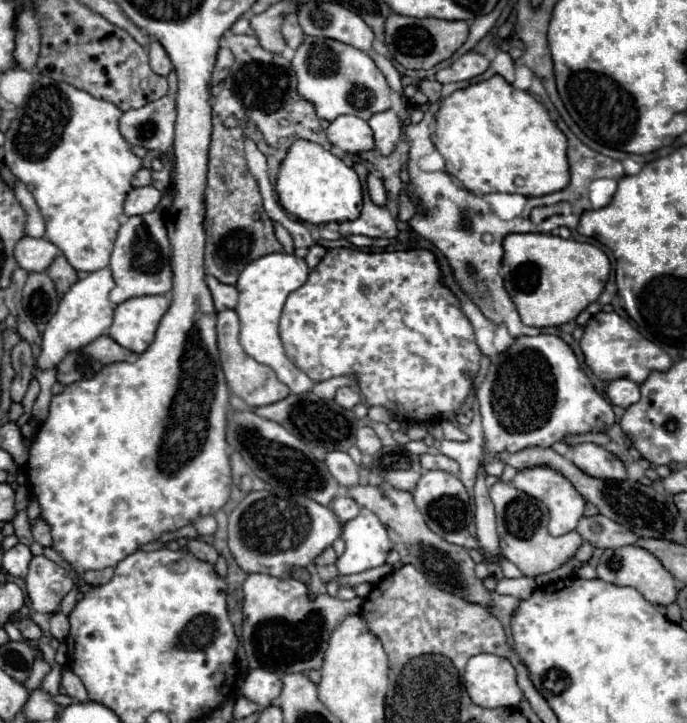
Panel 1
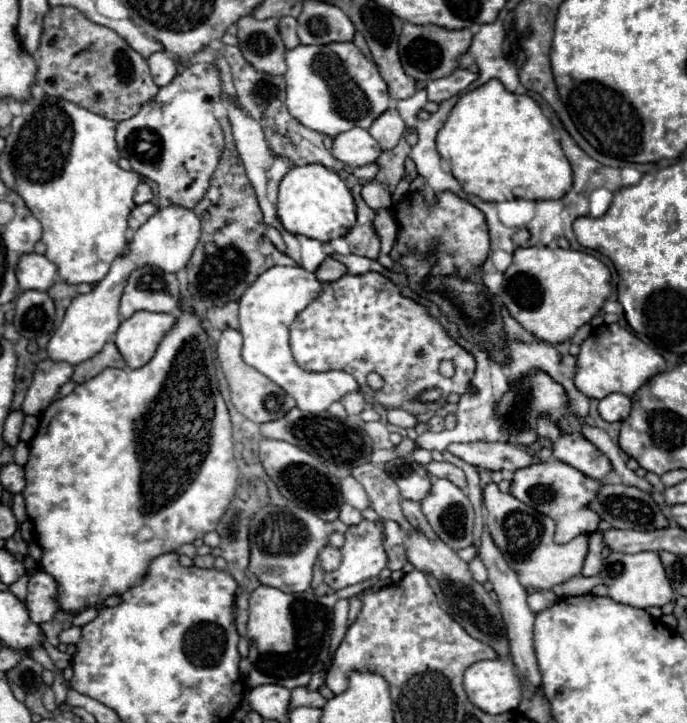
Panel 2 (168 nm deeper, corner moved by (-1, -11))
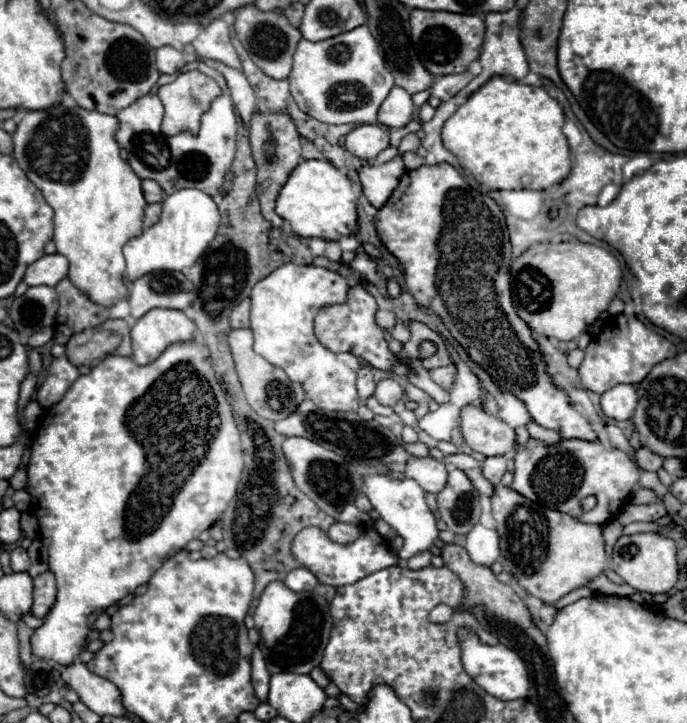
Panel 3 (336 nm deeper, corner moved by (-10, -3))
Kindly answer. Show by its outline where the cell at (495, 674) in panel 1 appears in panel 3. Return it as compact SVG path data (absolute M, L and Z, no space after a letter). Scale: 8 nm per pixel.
M470 628L458 630L458 644L462 648L462 664L464 664L466 672L490 696L496 696L500 700L526 698L526 694L528 694L528 670L526 670L524 660L512 648L508 648L504 644L488 646Z

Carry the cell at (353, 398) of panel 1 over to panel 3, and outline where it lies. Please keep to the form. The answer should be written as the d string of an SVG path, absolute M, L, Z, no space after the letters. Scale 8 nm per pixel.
M362 366L358 372L358 396L360 396L360 400L370 398L374 394L374 388L376 388L376 382L372 376L372 368Z

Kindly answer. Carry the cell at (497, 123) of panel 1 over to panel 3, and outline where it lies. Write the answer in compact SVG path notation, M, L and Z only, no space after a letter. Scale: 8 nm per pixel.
M494 76L446 120L442 142L490 190L546 190L562 182L572 166L562 124L562 108L544 88Z

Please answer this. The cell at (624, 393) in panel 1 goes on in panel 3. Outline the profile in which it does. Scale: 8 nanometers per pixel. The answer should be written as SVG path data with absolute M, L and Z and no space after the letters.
M618 384L600 396L600 408L612 420L630 420L636 402L636 388L630 384Z

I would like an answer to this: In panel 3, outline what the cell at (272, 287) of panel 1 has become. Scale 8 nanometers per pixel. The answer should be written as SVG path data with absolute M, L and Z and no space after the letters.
M284 264L252 288L250 328L254 332L254 352L270 364L282 368L292 382L302 384L306 398L328 412L354 412L360 406L356 392L356 372L360 360L350 352L328 352L316 334L314 318L324 306L344 304L348 280L338 272L318 266Z

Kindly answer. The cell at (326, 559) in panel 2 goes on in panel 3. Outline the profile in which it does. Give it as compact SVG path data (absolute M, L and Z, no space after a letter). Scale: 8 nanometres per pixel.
M334 522L328 530L328 536L334 540L334 542L340 542L340 544L350 544L354 542L358 536L360 536L360 526L356 524L346 524L346 522Z

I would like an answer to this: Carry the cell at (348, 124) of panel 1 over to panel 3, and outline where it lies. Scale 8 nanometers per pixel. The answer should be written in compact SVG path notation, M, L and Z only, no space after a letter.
M362 124L346 136L346 150L360 160L376 158L388 144L388 130L380 124Z

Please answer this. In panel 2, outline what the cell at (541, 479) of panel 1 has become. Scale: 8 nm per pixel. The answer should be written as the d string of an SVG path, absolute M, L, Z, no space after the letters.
M539 462L533 466L521 468L513 474L513 482L511 482L511 494L517 500L531 504L535 510L555 520L557 524L555 542L557 544L567 544L575 536L597 532L599 516L593 510L589 510L587 504L591 502L595 492L599 492L599 488L601 488L601 482L587 478L585 474L581 474L579 470L563 462Z

